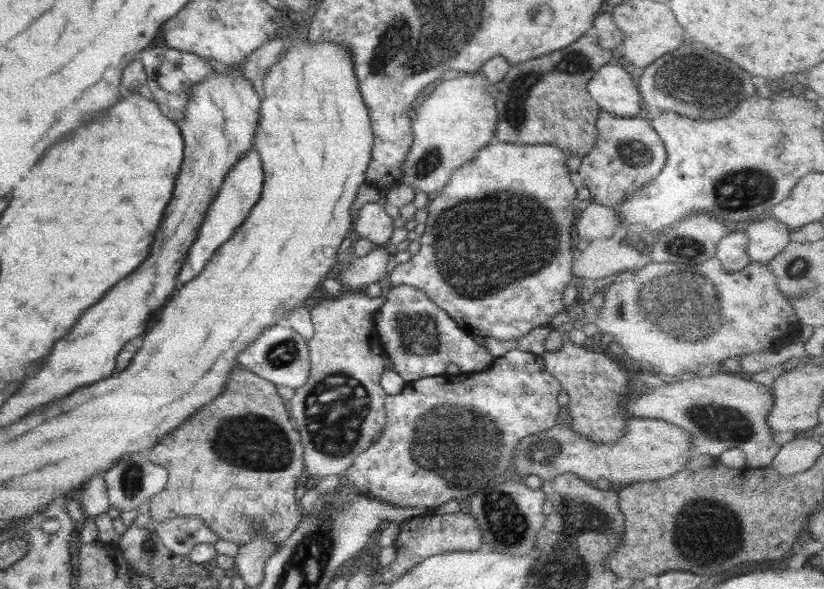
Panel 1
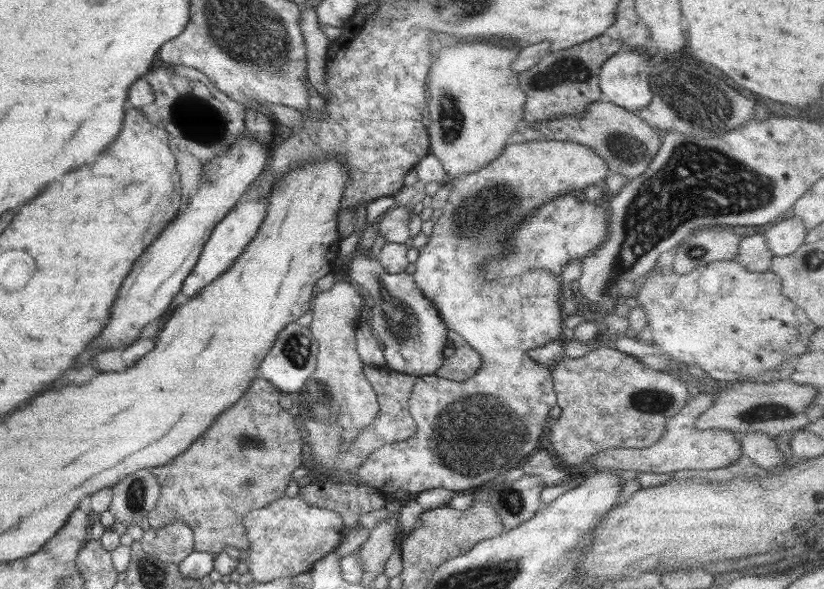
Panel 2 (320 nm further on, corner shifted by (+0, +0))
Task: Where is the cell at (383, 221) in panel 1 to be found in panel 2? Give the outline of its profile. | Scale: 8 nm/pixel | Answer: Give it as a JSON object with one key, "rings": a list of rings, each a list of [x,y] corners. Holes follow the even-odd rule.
{"rings":[[[394,205],[384,213],[384,218],[379,218],[377,227],[387,241],[404,244],[410,240],[409,222],[411,209],[400,205]]]}

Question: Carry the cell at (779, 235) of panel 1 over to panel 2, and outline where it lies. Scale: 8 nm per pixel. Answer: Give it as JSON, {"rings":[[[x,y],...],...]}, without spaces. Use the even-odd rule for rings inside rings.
{"rings":[[[787,216],[766,230],[766,242],[774,257],[788,256],[805,243],[806,227],[799,216]]]}

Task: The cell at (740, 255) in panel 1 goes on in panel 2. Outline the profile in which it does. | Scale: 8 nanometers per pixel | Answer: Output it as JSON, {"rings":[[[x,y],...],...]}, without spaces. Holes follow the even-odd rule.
{"rings":[[[748,236],[742,240],[740,250],[734,260],[750,272],[764,272],[771,266],[773,254],[768,248],[764,236]]]}

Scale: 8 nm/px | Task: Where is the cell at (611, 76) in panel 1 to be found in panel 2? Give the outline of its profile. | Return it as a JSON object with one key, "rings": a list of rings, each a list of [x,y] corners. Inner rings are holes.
{"rings":[[[622,52],[613,54],[601,66],[599,87],[608,100],[636,112],[650,104],[652,92],[648,86],[650,66],[640,54]]]}

